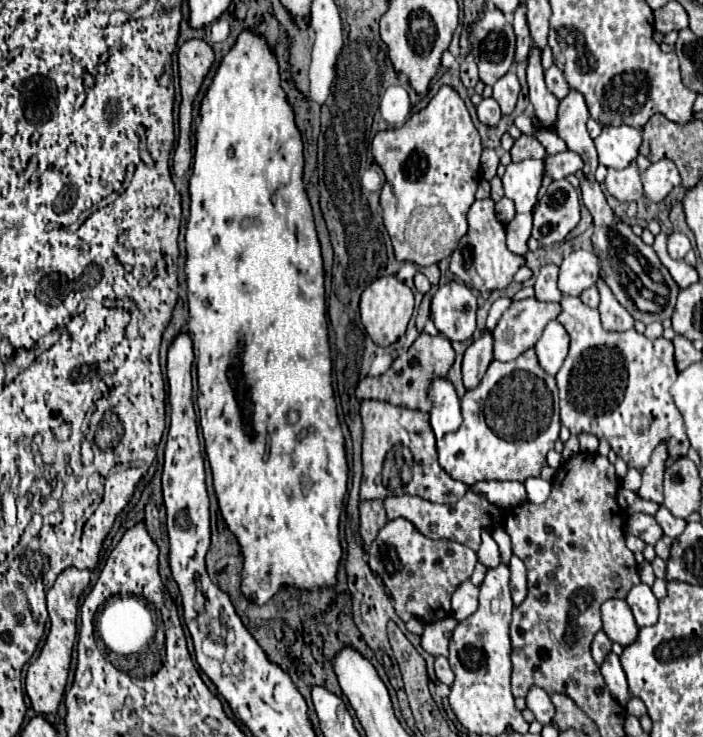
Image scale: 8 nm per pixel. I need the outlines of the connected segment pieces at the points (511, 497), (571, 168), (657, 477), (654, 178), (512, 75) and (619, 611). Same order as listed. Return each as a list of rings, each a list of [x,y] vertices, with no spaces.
[[[478,482],[472,486],[472,490],[486,494],[492,504],[504,510],[526,502],[526,490],[522,482]]]
[[[566,150],[562,154],[546,156],[544,164],[546,164],[546,178],[544,178],[544,186],[542,188],[546,188],[552,180],[560,180],[560,178],[566,178],[568,174],[576,174],[584,166],[580,154],[570,152],[570,150]]]
[[[660,442],[650,458],[650,464],[642,470],[642,486],[638,492],[640,498],[662,504],[664,500],[662,498],[662,476],[664,476],[666,460],[668,460],[668,446],[666,442]]]
[[[672,160],[654,162],[640,174],[640,178],[644,184],[644,196],[650,202],[662,202],[672,192],[672,188],[680,184],[680,174]]]
[[[510,70],[492,88],[494,88],[494,100],[500,104],[502,114],[510,114],[516,106],[518,94],[520,94],[520,82],[516,78],[516,72]]]
[[[612,598],[602,604],[602,624],[606,636],[620,646],[630,646],[638,638],[638,626],[624,600]]]

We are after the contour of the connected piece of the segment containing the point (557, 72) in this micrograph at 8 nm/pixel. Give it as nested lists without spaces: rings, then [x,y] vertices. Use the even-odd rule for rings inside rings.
[[[554,64],[546,70],[546,86],[548,86],[548,90],[550,90],[558,100],[562,100],[562,98],[568,94],[568,90],[570,90],[570,86],[568,86],[562,70],[560,70],[558,66],[554,66]]]

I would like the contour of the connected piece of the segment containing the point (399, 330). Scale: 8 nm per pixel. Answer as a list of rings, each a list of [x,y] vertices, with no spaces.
[[[396,276],[378,278],[360,296],[360,320],[362,320],[368,336],[378,346],[390,346],[406,332],[412,310],[414,310],[414,294],[404,282],[396,280]]]

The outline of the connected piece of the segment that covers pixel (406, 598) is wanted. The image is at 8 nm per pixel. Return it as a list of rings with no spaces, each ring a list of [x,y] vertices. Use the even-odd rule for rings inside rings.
[[[406,518],[390,520],[380,530],[380,534],[372,542],[372,546],[368,548],[368,564],[382,578],[390,596],[396,600],[396,614],[404,622],[408,622],[410,618],[422,618],[426,624],[430,624],[430,622],[436,622],[436,620],[448,616],[450,614],[450,598],[452,598],[454,590],[458,588],[458,584],[462,584],[464,580],[470,578],[476,562],[478,562],[478,558],[472,548],[452,542],[452,540],[426,538],[416,528],[412,528],[412,522],[408,522]]]

